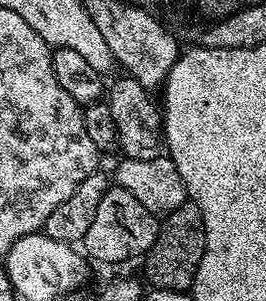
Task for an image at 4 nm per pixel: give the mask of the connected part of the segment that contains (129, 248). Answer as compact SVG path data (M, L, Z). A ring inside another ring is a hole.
M109 186L106 197L98 204L94 221L86 229L82 240L82 251L89 260L97 259L100 263L124 263L127 259L139 260L147 255L158 237L160 219L150 209L144 208L126 189Z

